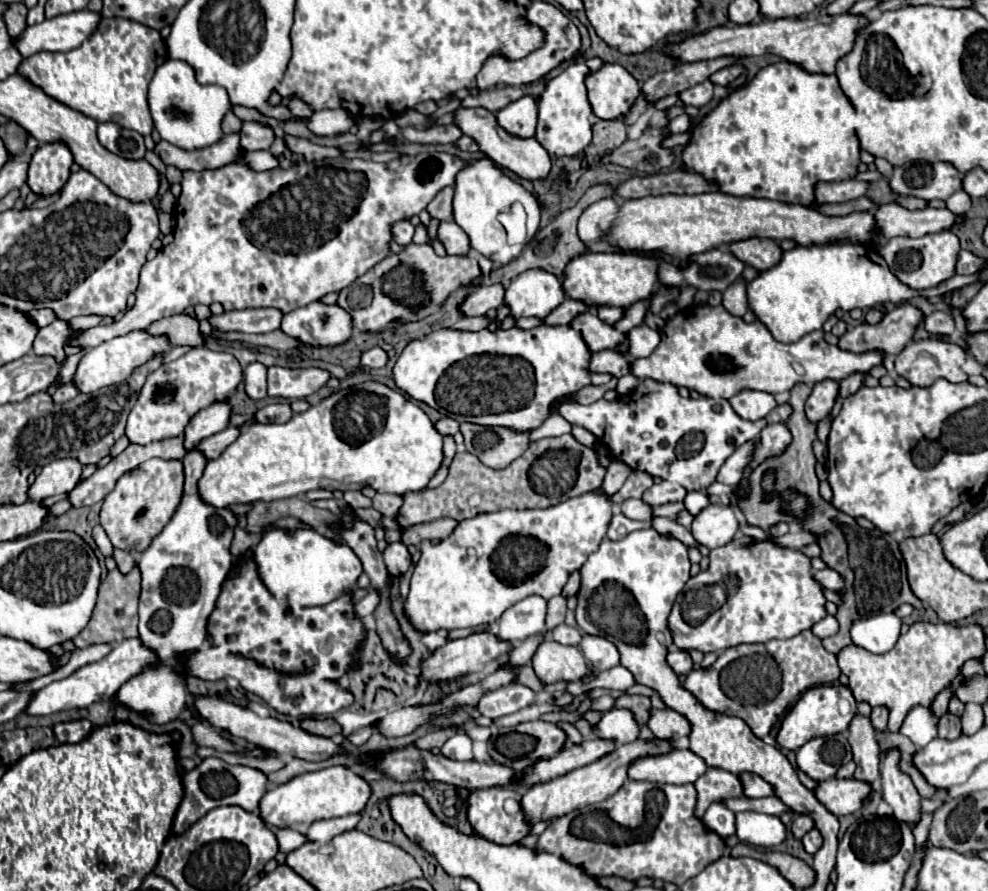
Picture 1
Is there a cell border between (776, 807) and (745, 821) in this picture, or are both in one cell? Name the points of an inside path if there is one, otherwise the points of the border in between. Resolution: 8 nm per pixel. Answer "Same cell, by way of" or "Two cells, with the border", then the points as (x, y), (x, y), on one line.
Two cells, with the border (735, 813), (741, 811), (755, 810), (756, 812), (771, 814), (780, 817)

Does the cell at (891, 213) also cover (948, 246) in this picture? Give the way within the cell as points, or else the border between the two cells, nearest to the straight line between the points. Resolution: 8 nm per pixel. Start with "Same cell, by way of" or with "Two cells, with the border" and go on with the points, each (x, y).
Two cells, with the border (882, 242), (896, 236), (919, 238), (926, 236), (926, 234), (943, 232), (944, 230), (952, 231)

